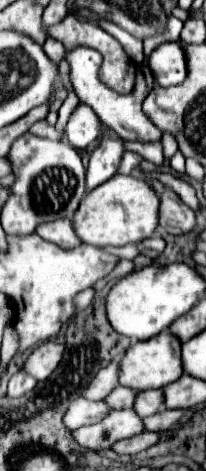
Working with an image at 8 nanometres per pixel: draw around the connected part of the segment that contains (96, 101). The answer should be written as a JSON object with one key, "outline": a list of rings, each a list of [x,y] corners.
{"outline":[[[92,48],[68,50],[66,52],[66,58],[70,62],[70,78],[72,78],[72,86],[74,86],[76,96],[80,98],[80,102],[88,104],[98,114],[98,118],[102,120],[102,124],[114,128],[124,140],[130,140],[130,142],[160,142],[162,140],[162,132],[142,112],[142,102],[150,94],[150,90],[154,88],[154,80],[150,76],[148,68],[142,66],[138,70],[136,84],[132,88],[132,94],[122,94],[120,96],[118,92],[112,92],[108,86],[100,84],[98,68],[100,68],[102,56],[96,50],[92,50]]]}

